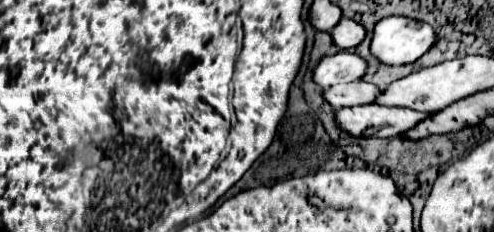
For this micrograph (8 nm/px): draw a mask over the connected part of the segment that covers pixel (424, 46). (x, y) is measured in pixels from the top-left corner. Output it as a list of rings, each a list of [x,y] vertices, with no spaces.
[[[390,16],[372,32],[372,54],[384,64],[402,66],[422,58],[438,42],[438,34],[426,22]]]

